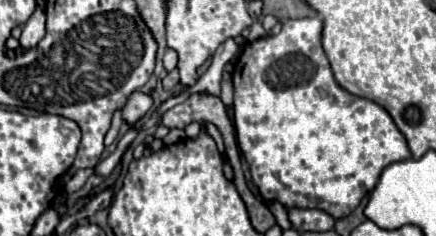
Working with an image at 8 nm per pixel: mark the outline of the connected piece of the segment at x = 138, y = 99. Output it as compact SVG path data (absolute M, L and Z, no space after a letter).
M133 92L133 94L129 96L129 100L127 100L125 108L121 110L123 120L125 122L129 122L129 124L137 122L137 120L139 120L143 114L147 114L147 110L151 108L151 104L153 104L151 96L141 94L141 92Z

